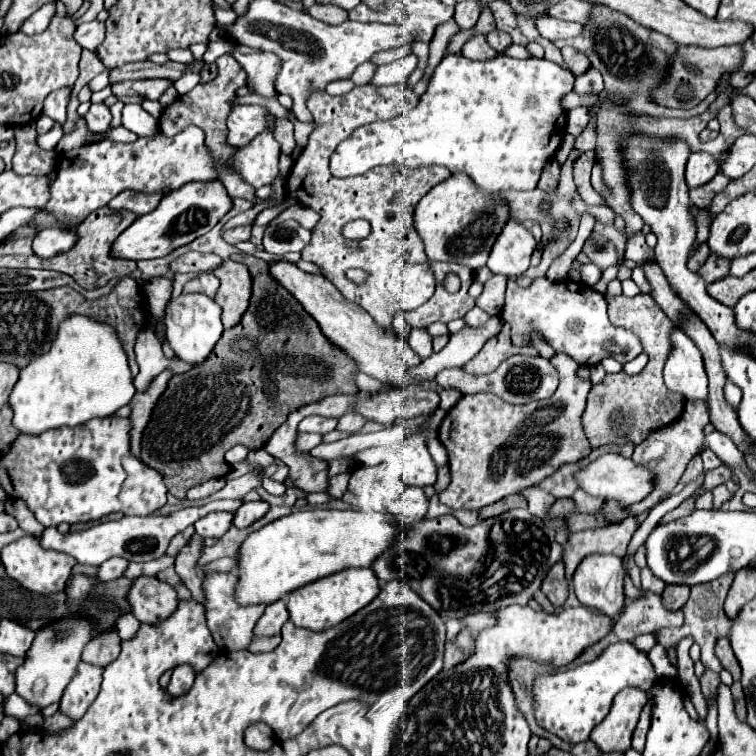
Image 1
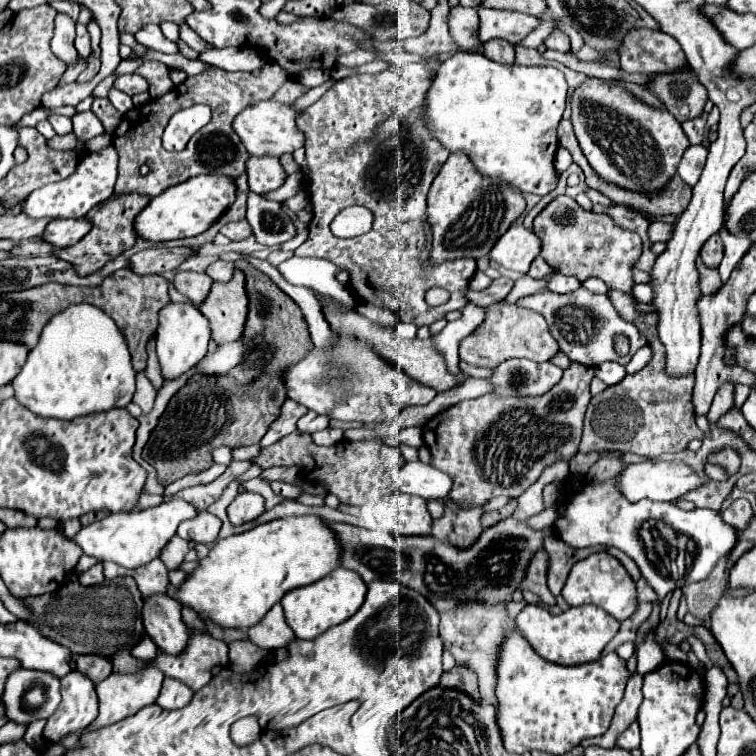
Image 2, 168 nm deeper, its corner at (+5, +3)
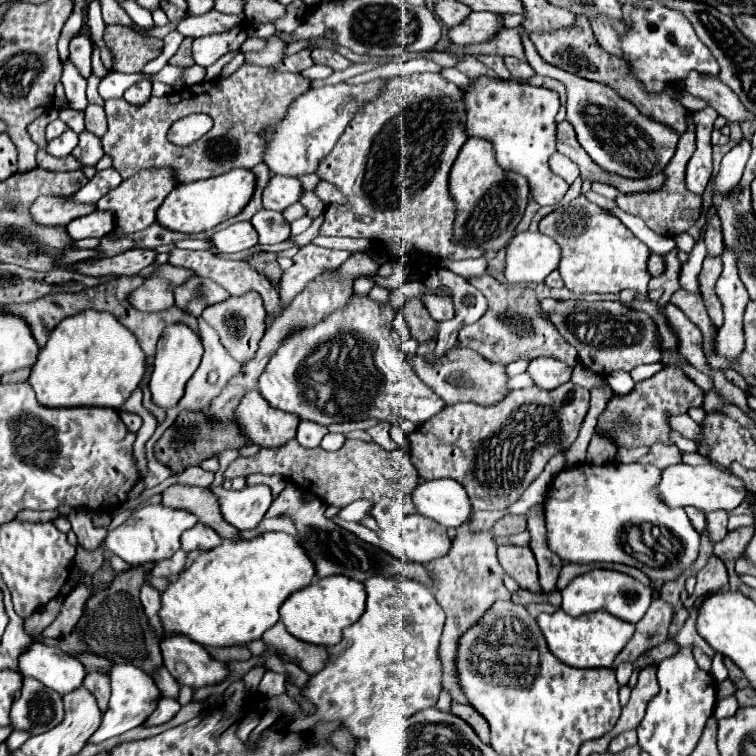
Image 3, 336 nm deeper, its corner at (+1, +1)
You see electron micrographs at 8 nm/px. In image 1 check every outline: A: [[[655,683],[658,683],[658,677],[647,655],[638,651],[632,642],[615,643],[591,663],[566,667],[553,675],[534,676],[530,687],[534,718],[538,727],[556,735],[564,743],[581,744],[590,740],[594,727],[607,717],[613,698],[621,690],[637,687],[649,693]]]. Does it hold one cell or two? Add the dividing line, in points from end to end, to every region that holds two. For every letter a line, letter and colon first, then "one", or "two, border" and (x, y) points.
A: one

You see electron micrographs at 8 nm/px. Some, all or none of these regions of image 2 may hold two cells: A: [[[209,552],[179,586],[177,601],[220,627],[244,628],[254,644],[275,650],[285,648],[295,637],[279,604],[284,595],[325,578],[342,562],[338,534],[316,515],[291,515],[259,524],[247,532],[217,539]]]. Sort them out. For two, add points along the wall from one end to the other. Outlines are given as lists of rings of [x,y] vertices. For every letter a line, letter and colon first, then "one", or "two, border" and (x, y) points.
A: two, border (278, 603), (262, 617), (246, 630)

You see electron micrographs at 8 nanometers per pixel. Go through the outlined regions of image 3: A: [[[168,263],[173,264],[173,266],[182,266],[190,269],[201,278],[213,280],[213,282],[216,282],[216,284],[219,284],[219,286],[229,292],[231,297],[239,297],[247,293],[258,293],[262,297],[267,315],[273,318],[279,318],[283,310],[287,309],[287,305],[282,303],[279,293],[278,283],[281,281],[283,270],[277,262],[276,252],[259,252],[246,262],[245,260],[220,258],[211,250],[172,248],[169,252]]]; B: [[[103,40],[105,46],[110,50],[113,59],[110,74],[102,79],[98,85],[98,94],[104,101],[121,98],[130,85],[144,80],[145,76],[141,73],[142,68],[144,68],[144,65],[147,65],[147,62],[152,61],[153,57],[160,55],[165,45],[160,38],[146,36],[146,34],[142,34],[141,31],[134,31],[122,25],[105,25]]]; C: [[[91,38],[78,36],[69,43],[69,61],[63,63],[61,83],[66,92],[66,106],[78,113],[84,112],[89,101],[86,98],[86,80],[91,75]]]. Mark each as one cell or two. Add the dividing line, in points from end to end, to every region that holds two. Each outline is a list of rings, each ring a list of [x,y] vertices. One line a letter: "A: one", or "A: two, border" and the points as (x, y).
A: two, border (247, 262), (262, 272), (277, 284)
B: two, border (111, 71), (126, 72), (140, 73)
C: two, border (70, 61), (79, 75), (86, 79)

